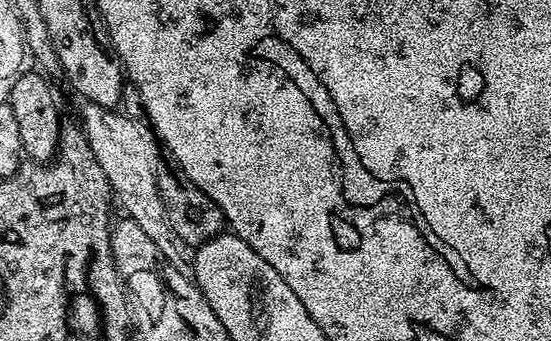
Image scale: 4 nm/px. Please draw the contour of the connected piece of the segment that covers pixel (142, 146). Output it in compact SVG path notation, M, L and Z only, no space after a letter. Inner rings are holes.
M82 100L80 106L81 130L88 138L96 162L100 162L100 170L104 170L108 178L113 199L117 203L119 200L126 211L123 213L134 220L136 226L140 226L140 230L144 230L144 234L156 242L156 246L160 246L160 254L164 254L170 265L176 267L180 274L193 277L194 256L184 247L176 230L172 230L172 222L168 222L168 210L164 210L164 202L156 186L156 166L160 153L154 146L156 137L149 123L128 116L121 110L96 106L96 102Z

